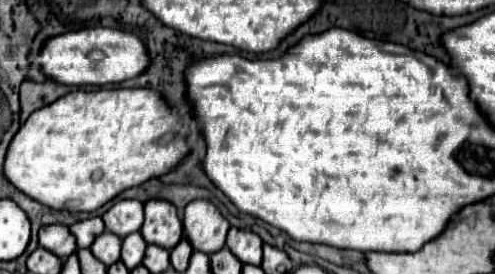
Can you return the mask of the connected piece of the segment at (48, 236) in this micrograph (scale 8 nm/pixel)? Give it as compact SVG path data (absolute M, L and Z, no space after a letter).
M61 224L43 226L39 230L39 246L53 252L59 258L67 258L77 250L75 236L69 232L67 226L61 226Z

